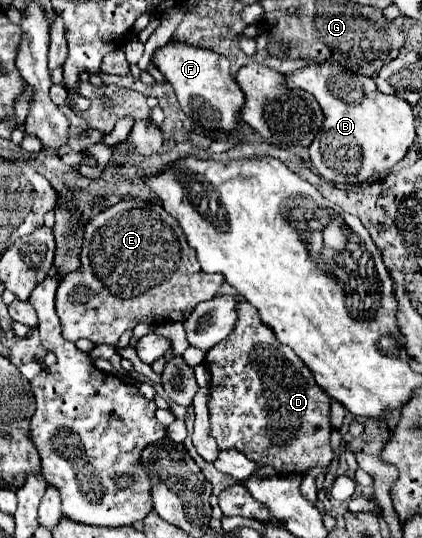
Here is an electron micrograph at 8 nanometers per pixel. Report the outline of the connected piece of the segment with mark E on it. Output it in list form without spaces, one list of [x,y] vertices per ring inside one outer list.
[[[124,198],[90,220],[80,260],[82,268],[68,274],[56,290],[56,314],[62,322],[62,338],[68,342],[88,338],[94,344],[108,344],[116,348],[122,332],[140,322],[150,326],[152,322],[154,326],[162,322],[184,322],[196,304],[214,298],[224,282],[220,274],[208,276],[202,272],[178,222],[156,200],[142,202],[136,198]]]

